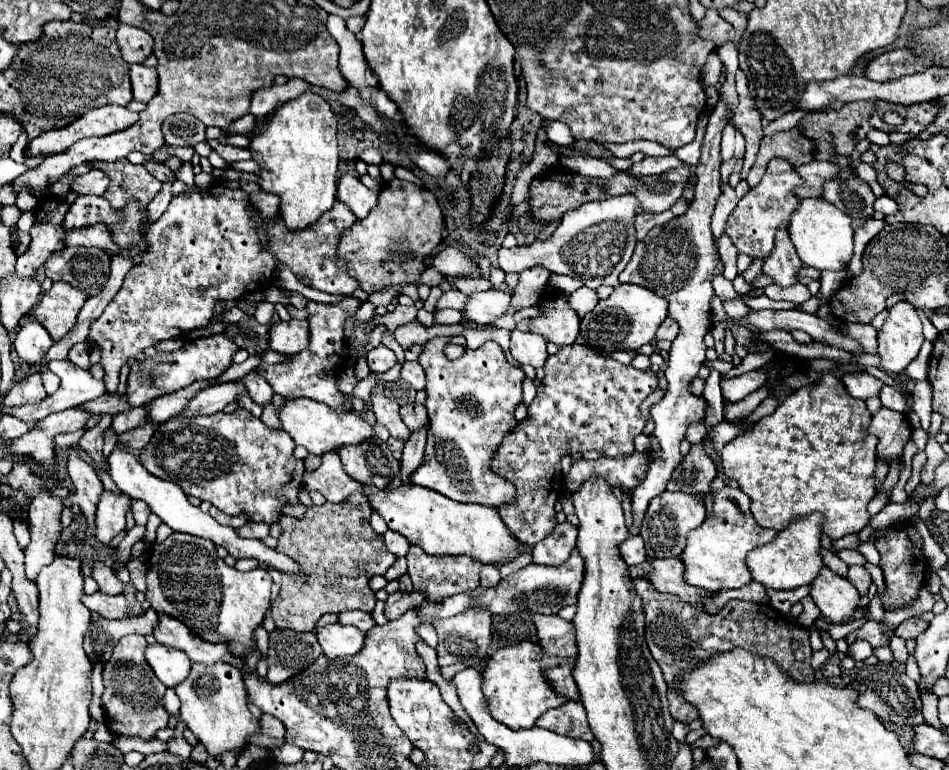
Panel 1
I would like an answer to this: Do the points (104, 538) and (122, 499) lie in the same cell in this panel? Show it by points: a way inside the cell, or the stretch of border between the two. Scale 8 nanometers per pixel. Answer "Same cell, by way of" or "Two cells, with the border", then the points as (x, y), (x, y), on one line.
Same cell, by way of (110, 518)

